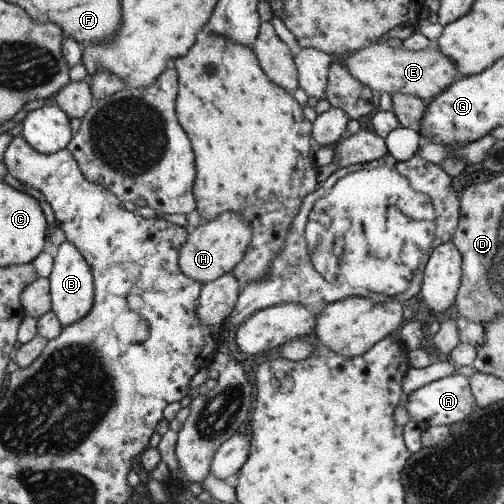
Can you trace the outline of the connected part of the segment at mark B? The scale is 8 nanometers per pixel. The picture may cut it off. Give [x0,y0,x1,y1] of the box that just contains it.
[48,242,93,328]

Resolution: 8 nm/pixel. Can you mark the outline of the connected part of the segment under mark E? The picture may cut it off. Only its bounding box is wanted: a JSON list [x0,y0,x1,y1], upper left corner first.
[341,43,460,102]

